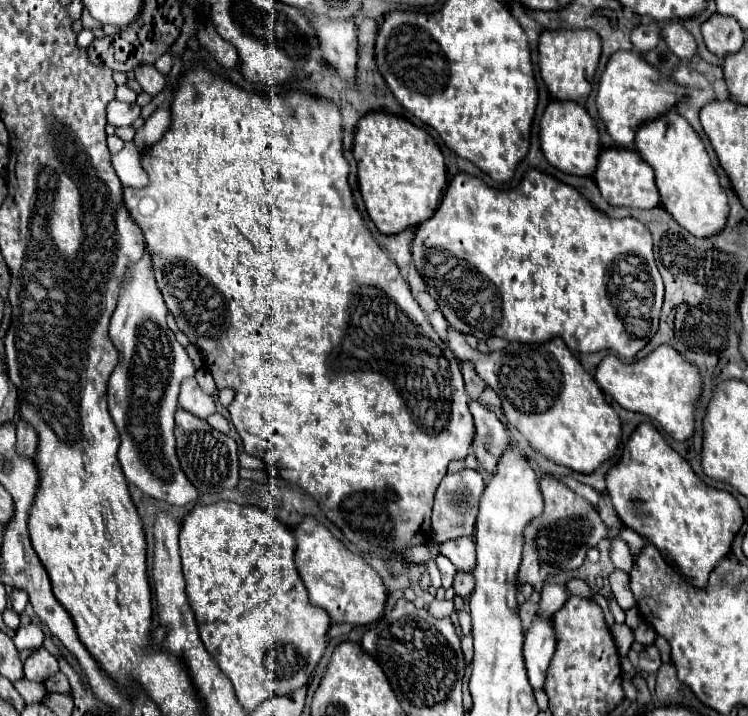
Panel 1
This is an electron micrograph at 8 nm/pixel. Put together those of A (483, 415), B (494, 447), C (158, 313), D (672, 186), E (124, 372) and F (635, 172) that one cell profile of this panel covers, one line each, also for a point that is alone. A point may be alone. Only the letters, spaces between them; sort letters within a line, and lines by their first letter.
A B
C E
D
F

